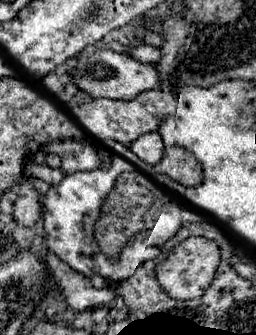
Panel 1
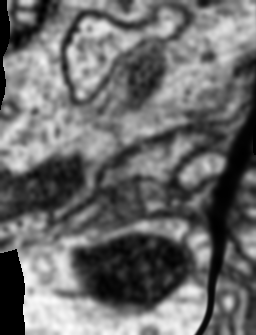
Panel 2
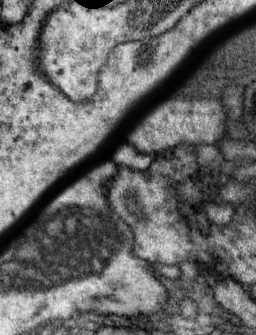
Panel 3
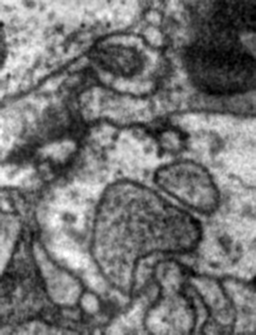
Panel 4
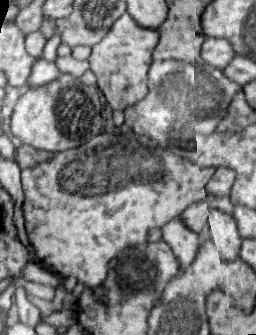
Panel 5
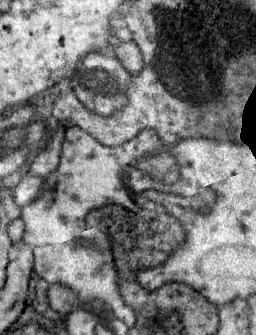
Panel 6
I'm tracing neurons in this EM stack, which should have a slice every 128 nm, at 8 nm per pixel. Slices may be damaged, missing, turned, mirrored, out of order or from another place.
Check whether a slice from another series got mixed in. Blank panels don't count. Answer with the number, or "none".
5

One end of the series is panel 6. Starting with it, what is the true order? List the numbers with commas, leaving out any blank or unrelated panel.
6, 4, 1, 3, 2

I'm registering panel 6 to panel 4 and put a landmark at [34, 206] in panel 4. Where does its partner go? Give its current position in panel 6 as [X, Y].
[22, 226]

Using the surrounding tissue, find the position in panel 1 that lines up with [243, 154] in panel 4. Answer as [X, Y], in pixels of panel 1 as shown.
[226, 127]

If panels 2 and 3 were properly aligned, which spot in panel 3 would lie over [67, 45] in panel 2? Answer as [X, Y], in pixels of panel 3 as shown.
[57, 40]

